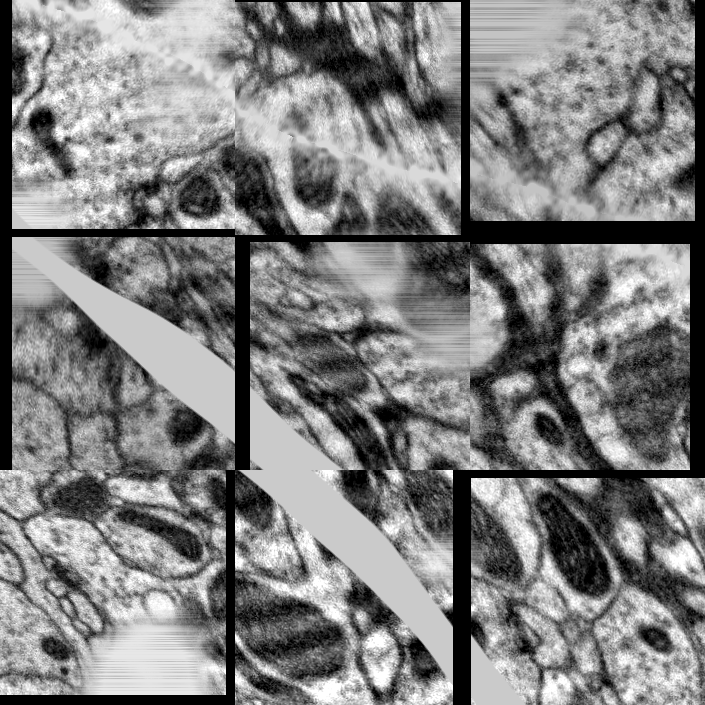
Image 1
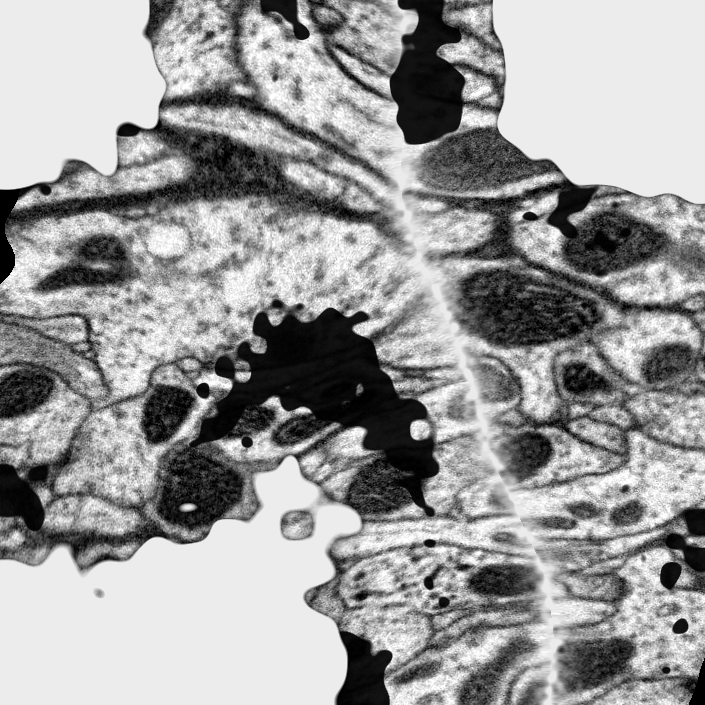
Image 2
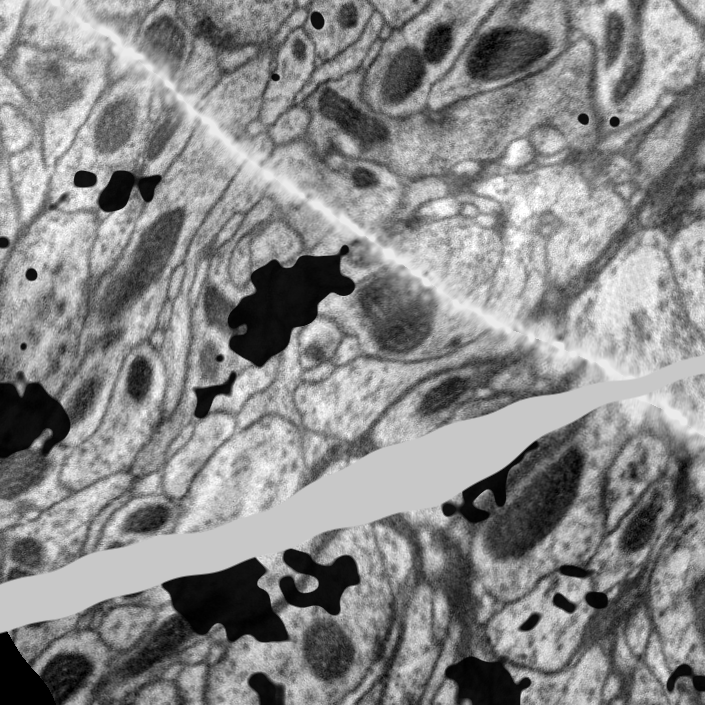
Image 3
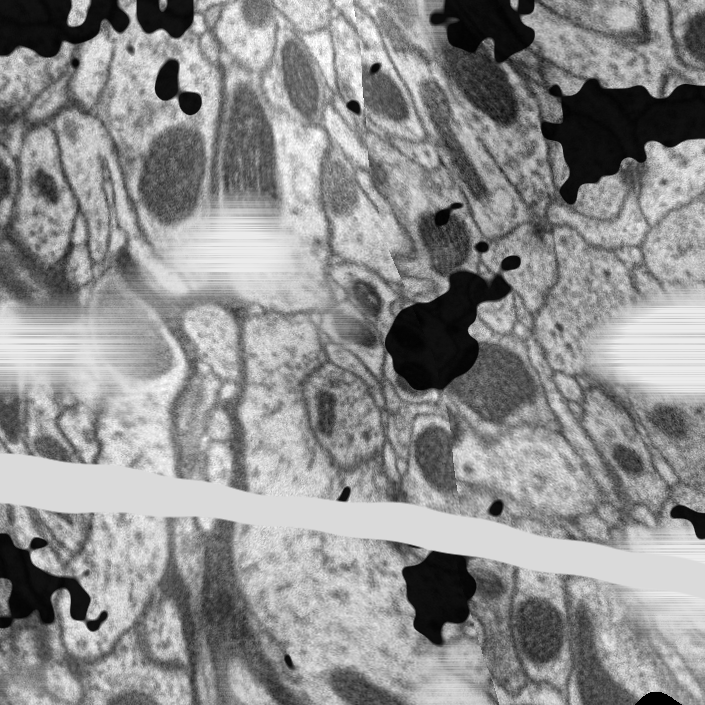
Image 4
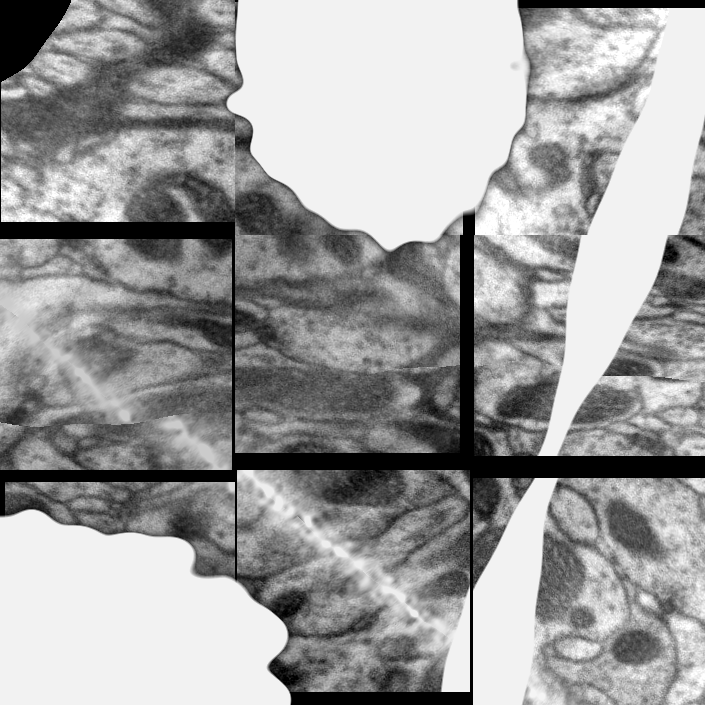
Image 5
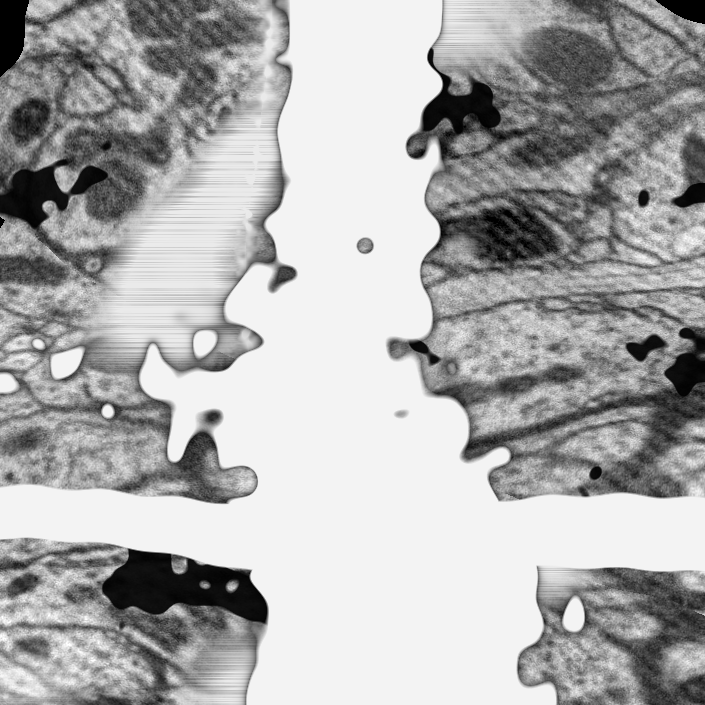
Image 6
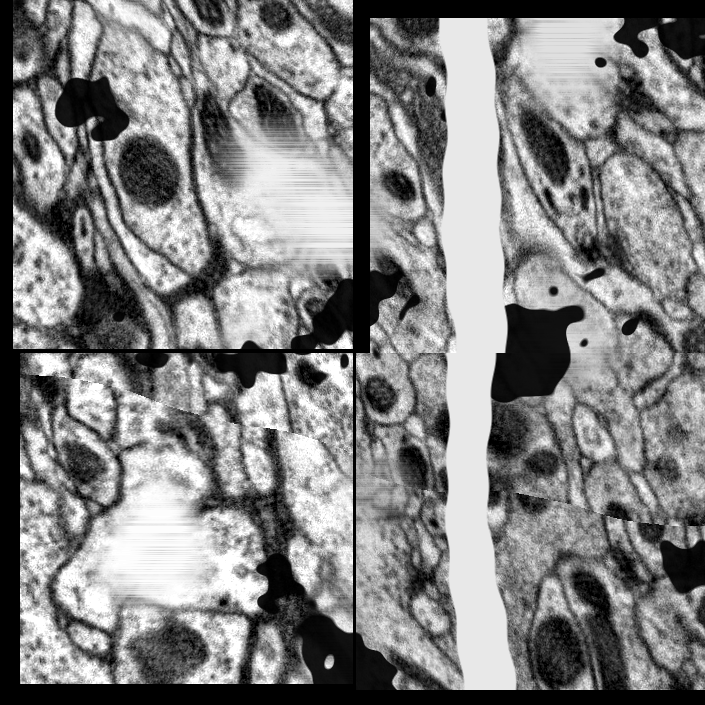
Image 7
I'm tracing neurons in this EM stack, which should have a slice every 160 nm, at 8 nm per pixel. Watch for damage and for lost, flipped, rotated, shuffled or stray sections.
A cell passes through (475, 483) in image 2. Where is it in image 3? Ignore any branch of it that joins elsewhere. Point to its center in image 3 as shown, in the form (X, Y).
(132, 417)

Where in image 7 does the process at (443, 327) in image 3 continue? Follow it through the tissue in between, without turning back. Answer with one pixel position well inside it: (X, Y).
(332, 407)

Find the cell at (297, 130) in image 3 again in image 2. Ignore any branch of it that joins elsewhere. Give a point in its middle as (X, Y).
(658, 481)

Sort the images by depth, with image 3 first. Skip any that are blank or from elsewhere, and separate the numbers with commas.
3, 7, 4, 2, 6, 5, 1

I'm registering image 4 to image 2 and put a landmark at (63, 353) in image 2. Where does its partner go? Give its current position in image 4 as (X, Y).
(494, 622)

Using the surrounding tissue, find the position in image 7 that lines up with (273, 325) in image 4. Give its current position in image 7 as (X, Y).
(249, 303)

